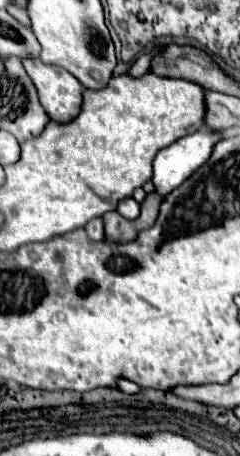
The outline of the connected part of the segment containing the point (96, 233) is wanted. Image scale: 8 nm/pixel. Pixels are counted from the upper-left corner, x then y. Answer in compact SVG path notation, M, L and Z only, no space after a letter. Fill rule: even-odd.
M101 218L91 220L91 222L85 226L85 230L87 230L87 236L89 236L93 242L99 242L99 240L105 238L105 236L103 236L103 220L101 220Z

